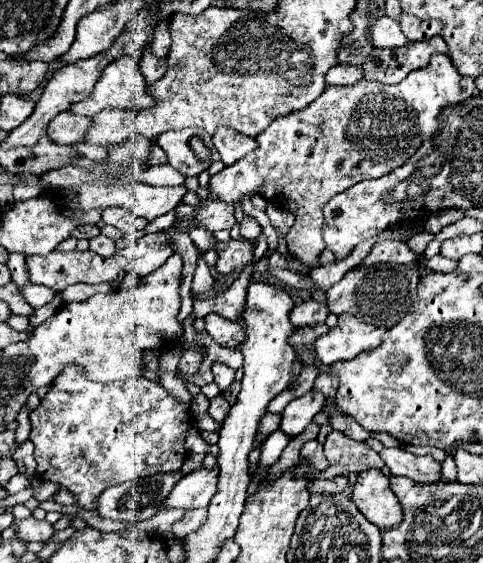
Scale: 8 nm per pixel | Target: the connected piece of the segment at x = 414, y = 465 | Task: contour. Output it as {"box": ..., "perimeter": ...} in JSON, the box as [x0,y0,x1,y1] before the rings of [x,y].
{"box":[379,448,441,484],"perimeter":[[[383,448],[379,454],[393,476],[407,476],[419,484],[441,480],[441,464],[431,456],[415,456],[405,448]]]}

